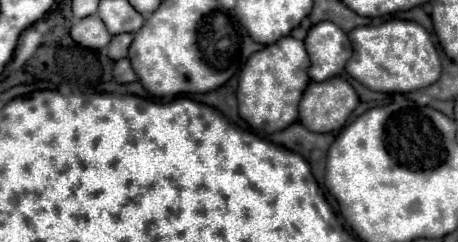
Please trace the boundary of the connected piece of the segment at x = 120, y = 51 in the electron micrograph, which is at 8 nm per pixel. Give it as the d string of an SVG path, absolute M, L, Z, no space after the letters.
M120 34L120 36L114 36L108 44L108 56L112 60L120 60L120 58L126 58L128 56L128 48L132 44L132 34Z

